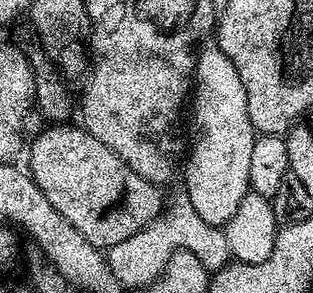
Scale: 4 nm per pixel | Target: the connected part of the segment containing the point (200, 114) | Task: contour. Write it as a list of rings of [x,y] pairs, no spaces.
[[[219,46],[207,47],[201,47],[196,57],[194,95],[190,100],[190,116],[192,112],[196,129],[192,132],[192,149],[186,152],[188,165],[182,168],[183,191],[202,222],[225,226],[250,191],[250,154],[254,154],[258,133],[250,122],[246,86],[242,86],[234,62]]]

